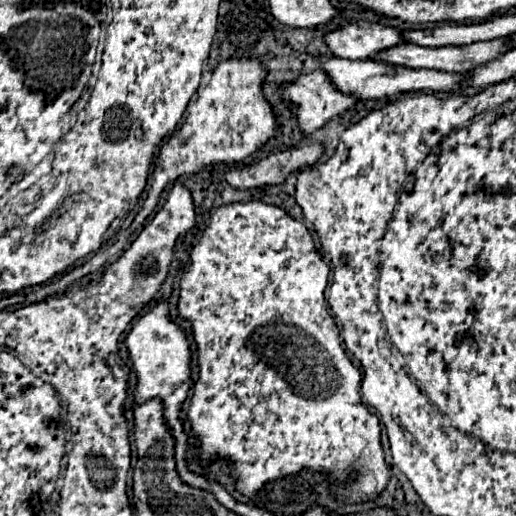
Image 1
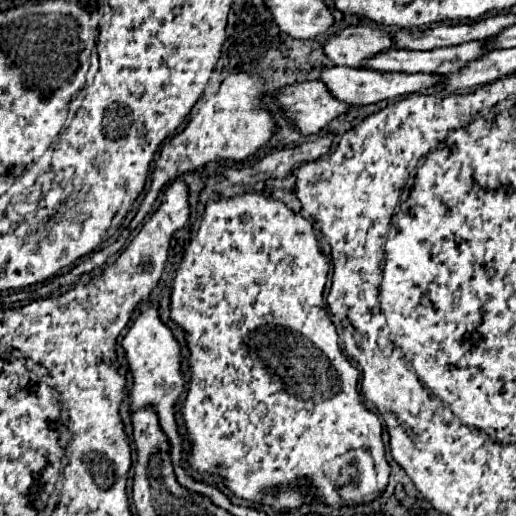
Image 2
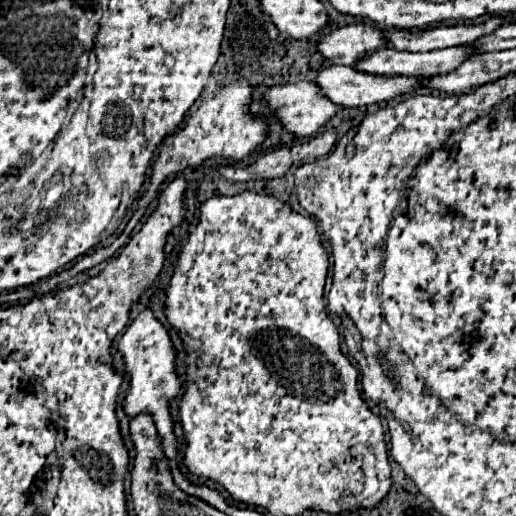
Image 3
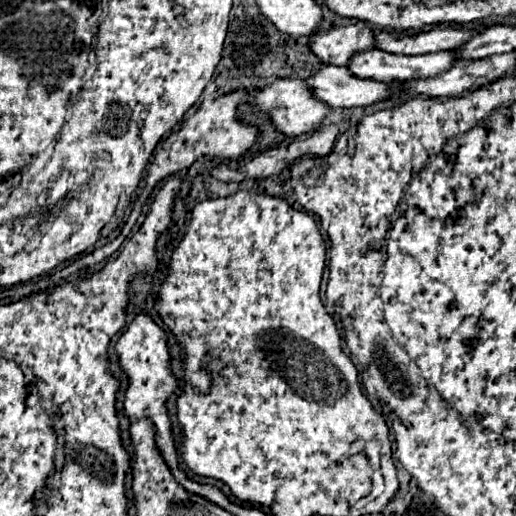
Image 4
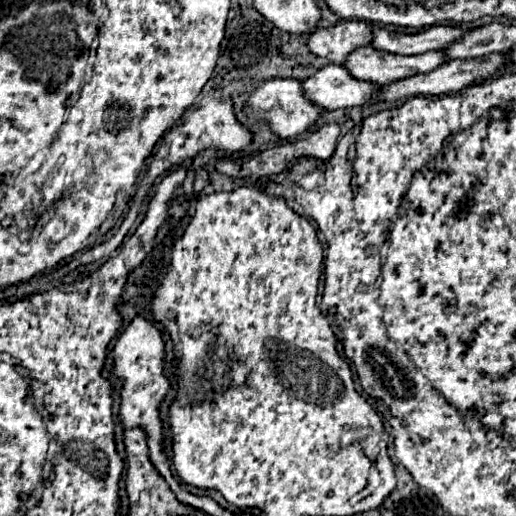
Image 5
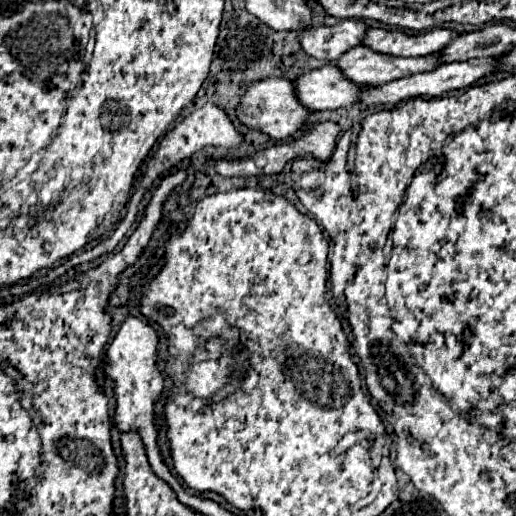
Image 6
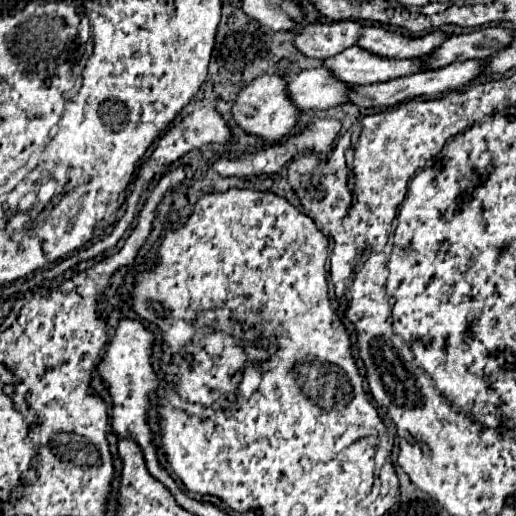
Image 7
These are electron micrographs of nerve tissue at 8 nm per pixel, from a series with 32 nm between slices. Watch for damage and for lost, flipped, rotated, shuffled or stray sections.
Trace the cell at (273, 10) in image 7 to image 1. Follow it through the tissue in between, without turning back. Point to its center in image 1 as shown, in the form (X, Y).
(297, 0)

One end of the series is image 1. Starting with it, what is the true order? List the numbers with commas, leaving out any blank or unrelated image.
1, 2, 3, 4, 5, 6, 7

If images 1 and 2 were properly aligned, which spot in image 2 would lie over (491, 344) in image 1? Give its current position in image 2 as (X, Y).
(499, 342)

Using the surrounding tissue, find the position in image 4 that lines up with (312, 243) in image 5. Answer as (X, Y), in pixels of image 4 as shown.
(314, 237)

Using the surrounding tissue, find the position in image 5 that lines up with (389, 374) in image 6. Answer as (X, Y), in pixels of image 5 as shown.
(386, 374)

